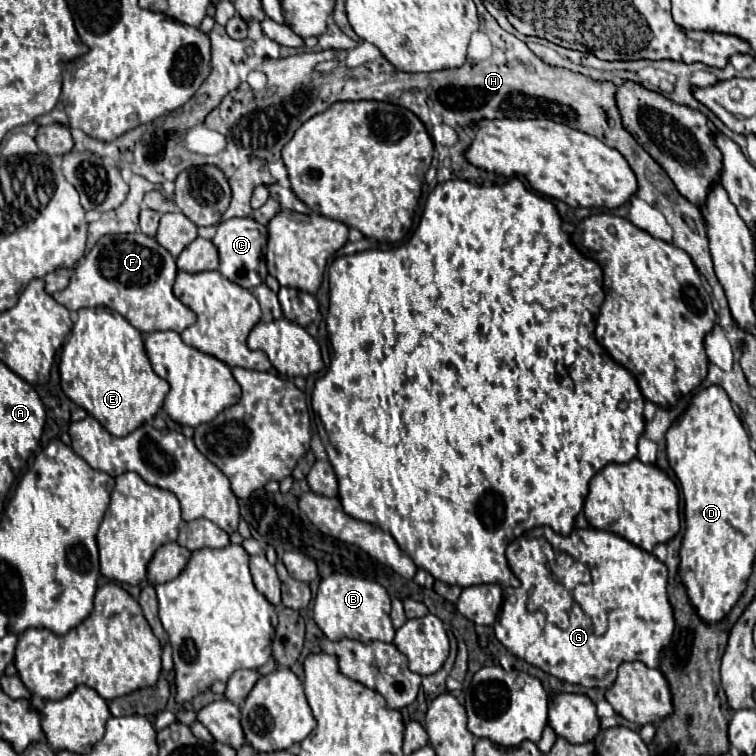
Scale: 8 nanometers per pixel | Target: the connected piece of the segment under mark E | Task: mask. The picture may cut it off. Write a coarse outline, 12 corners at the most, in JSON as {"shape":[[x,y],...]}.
{"shape":[[82,308],[60,356],[62,392],[110,434],[168,394],[142,334]]}

